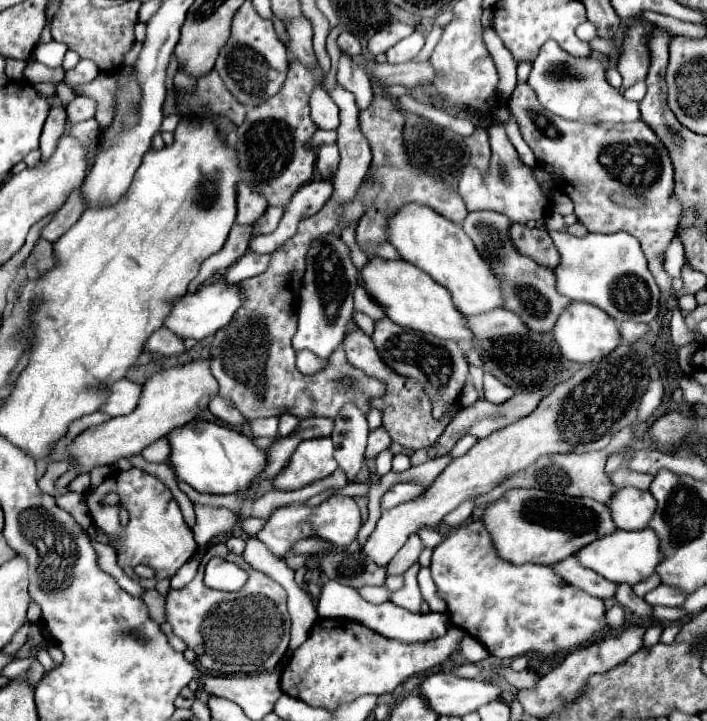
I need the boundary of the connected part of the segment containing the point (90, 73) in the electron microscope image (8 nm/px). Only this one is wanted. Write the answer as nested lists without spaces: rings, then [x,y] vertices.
[[[80,60],[76,68],[64,72],[64,84],[68,86],[78,86],[78,84],[88,84],[98,76],[98,68],[90,60]]]

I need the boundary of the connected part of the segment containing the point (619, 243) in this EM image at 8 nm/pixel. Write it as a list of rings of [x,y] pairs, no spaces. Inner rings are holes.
[[[550,212],[546,216],[546,228],[562,256],[560,266],[554,270],[558,292],[570,300],[588,302],[606,310],[616,322],[652,322],[658,316],[660,288],[648,270],[644,252],[634,236],[628,232],[596,234],[588,232],[582,238],[564,232],[564,220],[560,214]]]

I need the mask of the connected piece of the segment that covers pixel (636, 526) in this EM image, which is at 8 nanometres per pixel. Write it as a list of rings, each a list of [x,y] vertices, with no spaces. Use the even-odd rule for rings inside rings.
[[[638,488],[616,490],[612,502],[612,520],[620,530],[644,530],[656,512],[656,500],[650,492]]]

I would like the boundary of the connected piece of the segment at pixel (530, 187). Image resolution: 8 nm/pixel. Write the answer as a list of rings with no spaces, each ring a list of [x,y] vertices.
[[[490,126],[490,146],[492,146],[492,158],[488,172],[482,174],[474,166],[466,166],[462,172],[462,178],[458,182],[458,192],[464,198],[470,212],[474,210],[496,210],[504,216],[508,216],[512,222],[526,224],[528,220],[540,220],[550,212],[550,198],[542,192],[540,184],[534,178],[534,172],[530,166],[522,164],[518,158],[516,148],[508,140],[504,126]]]

